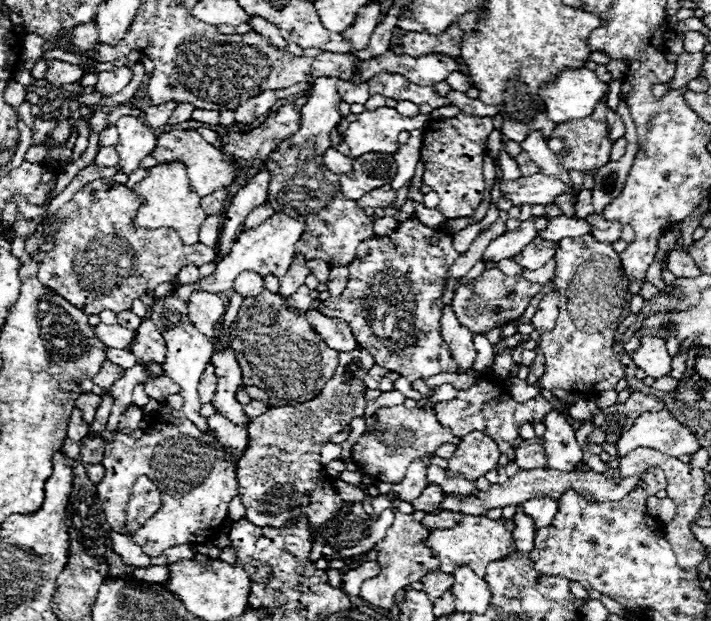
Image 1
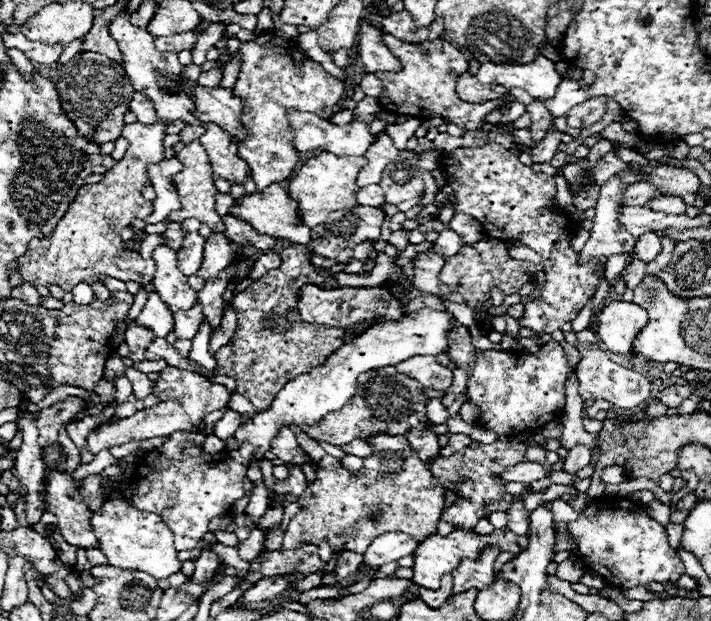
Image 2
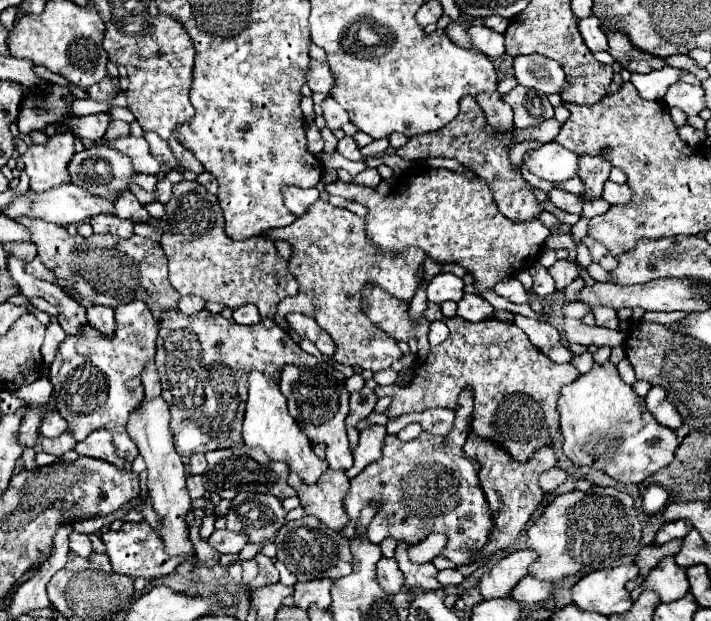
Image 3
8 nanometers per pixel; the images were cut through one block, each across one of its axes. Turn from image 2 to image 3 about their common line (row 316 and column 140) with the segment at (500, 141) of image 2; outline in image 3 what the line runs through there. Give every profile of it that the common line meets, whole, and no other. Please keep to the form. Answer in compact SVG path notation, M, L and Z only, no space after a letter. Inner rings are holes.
M124 522L120 530L108 530L102 534L102 542L106 546L106 554L110 556L112 568L118 574L138 578L158 578L158 576L168 576L174 572L174 568L182 562L182 558L172 558L164 552L162 540L156 536L154 528L148 522Z

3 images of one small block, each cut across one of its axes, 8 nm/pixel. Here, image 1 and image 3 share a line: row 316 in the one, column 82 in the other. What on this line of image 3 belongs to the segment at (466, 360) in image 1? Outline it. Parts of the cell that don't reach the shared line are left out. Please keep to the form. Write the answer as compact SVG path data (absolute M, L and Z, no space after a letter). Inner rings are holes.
M96 430L92 432L86 440L78 442L74 448L80 456L90 456L90 458L100 458L106 460L110 464L114 464L116 468L122 468L124 460L116 454L114 444L112 444L112 434L108 430Z

